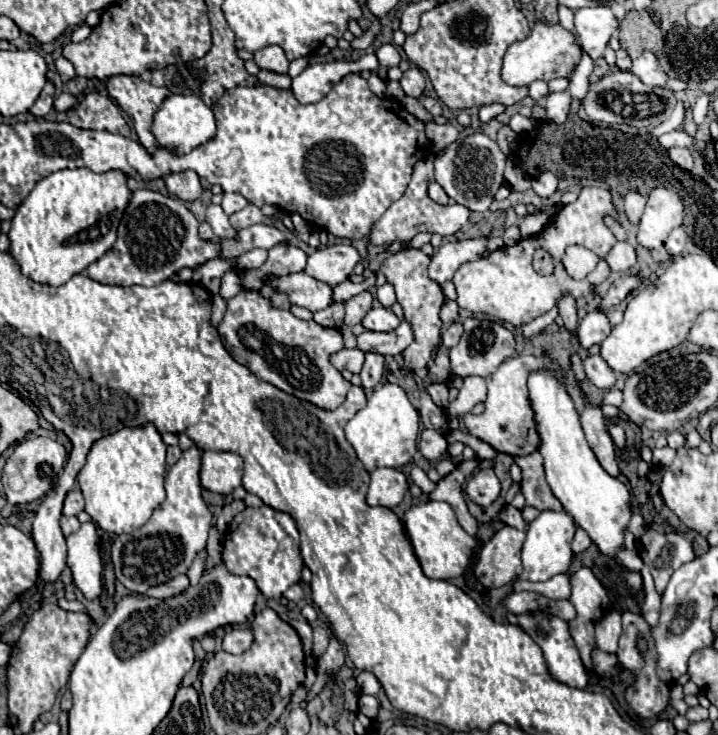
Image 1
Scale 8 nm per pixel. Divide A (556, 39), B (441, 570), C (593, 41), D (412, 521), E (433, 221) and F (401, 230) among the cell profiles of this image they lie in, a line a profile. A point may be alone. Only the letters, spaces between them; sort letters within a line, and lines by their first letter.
A
B D
C
E F

